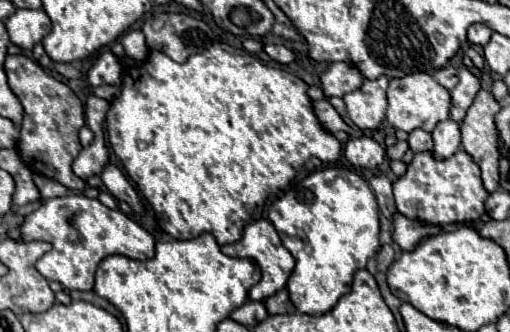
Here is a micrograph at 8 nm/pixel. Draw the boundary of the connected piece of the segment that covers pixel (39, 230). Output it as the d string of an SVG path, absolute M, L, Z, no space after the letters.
M72 194L62 198L40 198L40 206L30 212L22 226L20 238L44 240L52 244L52 250L38 260L38 272L50 282L60 282L68 290L92 290L98 264L112 254L120 254L132 260L154 258L154 238L134 220L118 210L110 210L98 200L84 194Z

